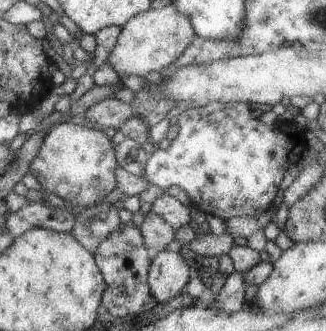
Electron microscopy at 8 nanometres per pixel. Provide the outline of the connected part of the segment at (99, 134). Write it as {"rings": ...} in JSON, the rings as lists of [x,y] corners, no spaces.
{"rings":[[[72,122],[52,126],[43,137],[39,152],[30,162],[29,173],[38,180],[46,194],[54,193],[66,201],[72,211],[75,207],[91,208],[104,201],[117,187],[116,146],[105,132]]]}

